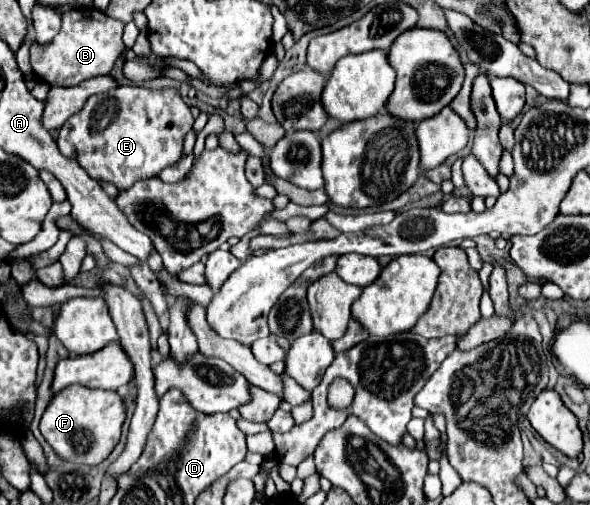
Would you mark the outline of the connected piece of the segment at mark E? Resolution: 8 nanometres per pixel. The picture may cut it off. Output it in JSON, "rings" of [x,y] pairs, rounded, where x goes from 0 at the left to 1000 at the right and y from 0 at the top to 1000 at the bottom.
{"rings":[[[207,168],[186,188],[153,192],[142,216],[102,255],[98,295],[136,323],[156,354],[176,354],[200,374],[224,370],[234,354],[268,347],[308,311],[312,267],[329,232],[298,176],[251,176]]]}

